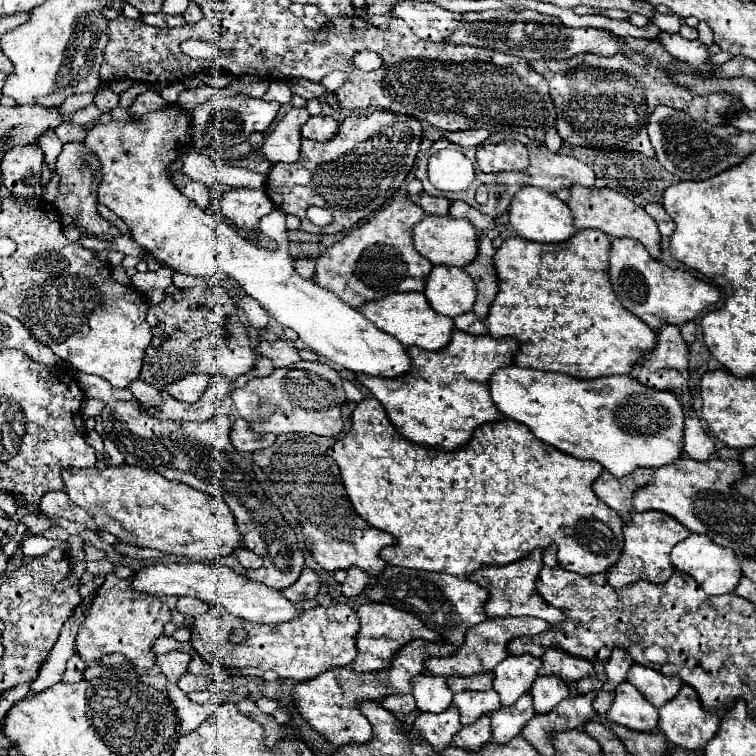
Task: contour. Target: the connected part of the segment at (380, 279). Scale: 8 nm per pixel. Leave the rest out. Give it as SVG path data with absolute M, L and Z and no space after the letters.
M396 195L392 203L352 229L342 241L328 247L316 261L314 281L336 293L344 303L360 307L366 301L386 297L400 291L424 291L424 283L432 269L432 263L424 259L412 245L408 231L426 213L420 211L406 195Z

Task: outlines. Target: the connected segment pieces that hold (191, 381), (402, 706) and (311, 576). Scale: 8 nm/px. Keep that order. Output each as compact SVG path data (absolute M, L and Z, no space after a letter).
M200 373L200 375L186 375L180 381L170 383L168 387L164 387L174 399L184 401L184 403L194 403L196 399L200 399L200 395L206 391L208 383L212 381L212 375L208 373Z
M408 693L408 695L388 695L388 697L382 699L382 707L392 711L392 713L408 715L410 711L416 709L416 699L412 699L412 693Z
M306 567L306 569L302 571L302 575L298 577L298 581L292 583L292 587L282 589L282 595L284 595L288 601L292 601L292 603L302 605L304 601L310 601L310 599L316 597L318 587L320 587L320 577L318 577L312 569Z

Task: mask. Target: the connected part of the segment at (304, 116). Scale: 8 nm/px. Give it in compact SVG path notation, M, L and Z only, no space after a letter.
M292 107L286 117L276 125L272 133L264 135L264 143L258 149L258 155L266 161L296 161L300 155L300 127L308 121L308 107Z

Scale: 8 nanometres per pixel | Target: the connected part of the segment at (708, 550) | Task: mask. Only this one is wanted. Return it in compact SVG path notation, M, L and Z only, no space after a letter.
M690 533L688 539L680 541L676 547L672 547L670 561L678 571L694 577L696 583L706 591L706 595L732 593L742 577L742 571L740 571L740 565L736 563L734 551L728 551L728 549L712 543L712 539L708 539L708 535Z

